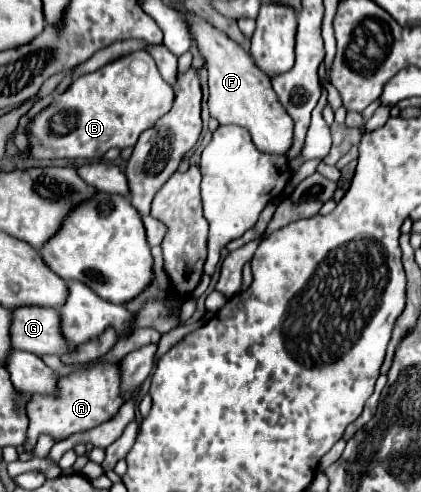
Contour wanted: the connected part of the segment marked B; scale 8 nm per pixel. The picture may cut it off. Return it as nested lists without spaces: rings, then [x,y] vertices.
[[[144,51],[128,53],[124,57],[118,57],[110,63],[106,63],[102,69],[94,73],[80,75],[72,81],[72,85],[56,97],[46,109],[42,109],[32,121],[30,121],[30,157],[36,159],[100,159],[108,149],[118,147],[134,147],[140,133],[150,129],[158,117],[166,115],[174,103],[174,89],[162,79],[152,55]]]

